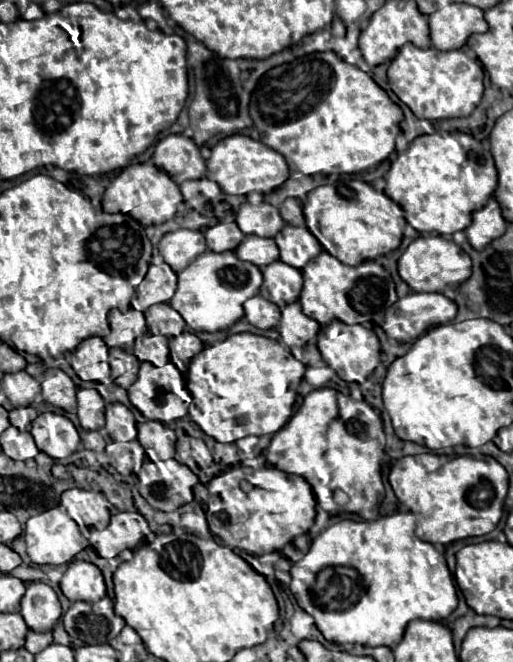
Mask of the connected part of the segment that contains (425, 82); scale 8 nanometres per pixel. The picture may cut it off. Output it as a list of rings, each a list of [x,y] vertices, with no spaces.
[[[407,43],[391,61],[387,75],[391,91],[415,113],[417,119],[439,121],[469,117],[483,95],[483,67],[475,59],[467,57],[463,51],[445,53],[435,49],[419,49]]]

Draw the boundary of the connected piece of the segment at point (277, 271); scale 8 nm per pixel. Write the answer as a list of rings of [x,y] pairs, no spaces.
[[[273,261],[271,265],[263,267],[263,285],[261,285],[261,297],[275,303],[277,307],[285,307],[289,303],[295,303],[299,299],[303,287],[301,271],[283,263]]]

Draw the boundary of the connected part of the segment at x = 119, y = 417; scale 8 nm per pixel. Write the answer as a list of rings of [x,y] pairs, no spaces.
[[[109,403],[105,407],[107,433],[113,441],[133,441],[137,439],[137,423],[133,413],[121,403]]]

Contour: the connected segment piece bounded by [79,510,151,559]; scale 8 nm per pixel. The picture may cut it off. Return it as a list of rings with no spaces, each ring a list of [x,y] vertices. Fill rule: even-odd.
[[[119,510],[117,515],[111,515],[109,527],[105,529],[87,529],[85,525],[79,527],[82,535],[86,532],[90,536],[91,547],[105,559],[117,557],[123,549],[137,547],[137,543],[151,533],[143,515]]]

